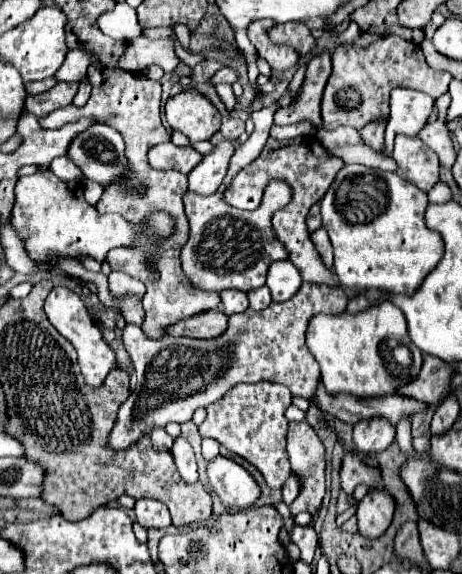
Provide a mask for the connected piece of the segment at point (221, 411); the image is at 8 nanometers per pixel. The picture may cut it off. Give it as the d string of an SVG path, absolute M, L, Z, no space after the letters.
M243 383L239 387L233 387L231 391L227 391L227 395L223 395L223 399L219 399L217 403L207 407L207 419L199 425L199 433L201 433L201 437L217 439L231 453L241 455L243 459L253 463L263 473L263 477L271 489L283 489L283 483L291 477L291 467L289 467L289 459L287 459L287 451L285 451L285 435L287 435L285 409L289 405L291 405L291 393L283 385Z

